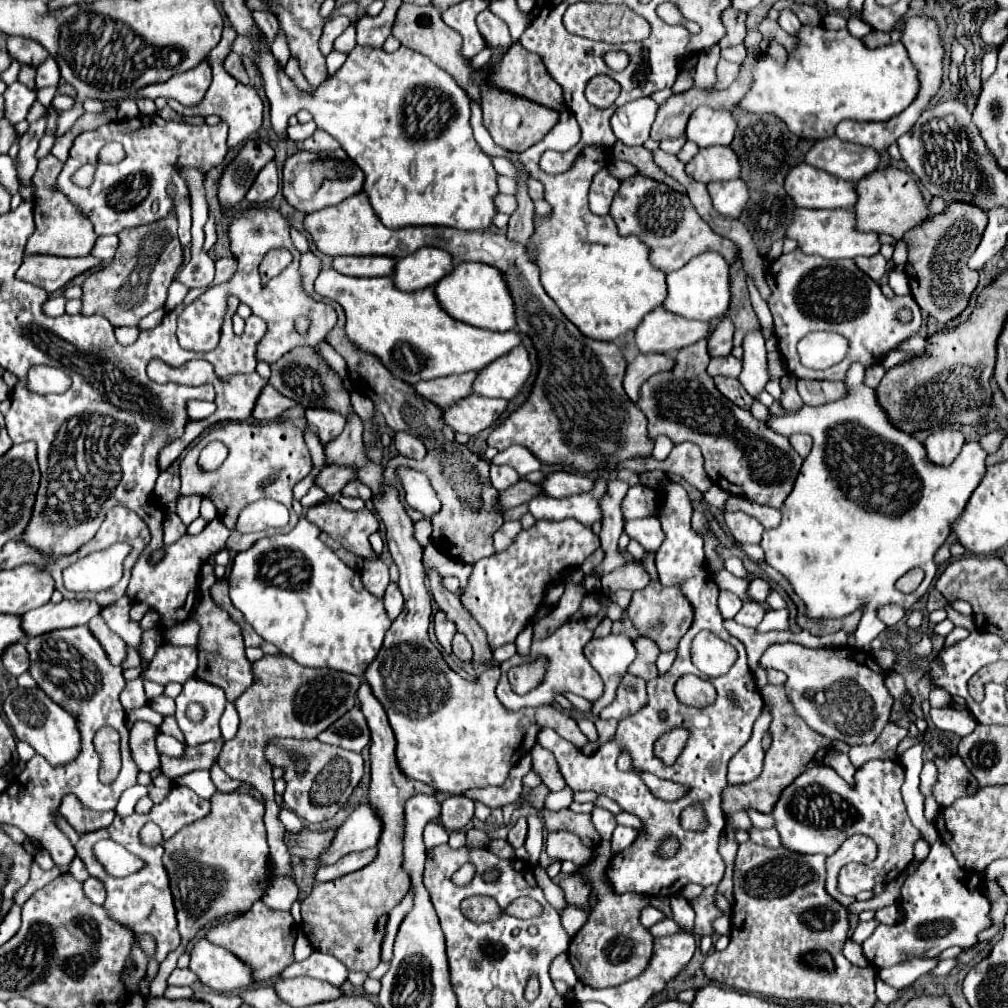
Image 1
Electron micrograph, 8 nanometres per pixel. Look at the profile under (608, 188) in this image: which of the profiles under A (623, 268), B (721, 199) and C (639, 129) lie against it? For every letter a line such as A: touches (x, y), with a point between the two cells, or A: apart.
A: touches (588, 195)
B: apart
C: apart

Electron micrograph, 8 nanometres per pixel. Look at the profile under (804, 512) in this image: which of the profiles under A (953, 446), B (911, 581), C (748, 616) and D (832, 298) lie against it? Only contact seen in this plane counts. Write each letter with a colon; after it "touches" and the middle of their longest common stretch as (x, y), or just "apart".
A: touches (938, 464)
B: touches (906, 572)
C: apart
D: touches (851, 365)

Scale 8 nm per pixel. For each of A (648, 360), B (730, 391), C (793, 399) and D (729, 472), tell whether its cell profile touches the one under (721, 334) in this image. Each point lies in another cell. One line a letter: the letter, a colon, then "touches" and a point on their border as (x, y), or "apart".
A: apart
B: apart
C: apart
D: touches (707, 349)

